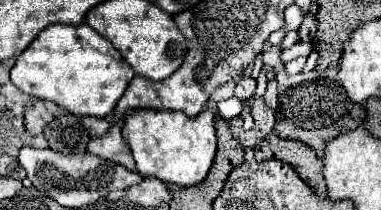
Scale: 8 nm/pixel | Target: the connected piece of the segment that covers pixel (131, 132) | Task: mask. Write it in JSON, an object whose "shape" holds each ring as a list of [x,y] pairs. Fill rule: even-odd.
{"shape":[[[131,109],[123,117],[123,139],[143,177],[157,177],[167,183],[189,187],[201,183],[213,163],[217,149],[213,119],[213,109],[205,109],[197,117],[187,117],[181,111]]]}

